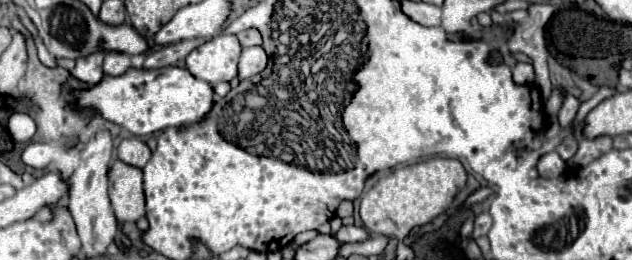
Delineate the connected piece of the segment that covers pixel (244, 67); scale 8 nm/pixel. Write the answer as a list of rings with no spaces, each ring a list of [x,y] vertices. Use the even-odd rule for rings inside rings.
[[[248,47],[242,51],[240,55],[240,63],[238,63],[238,77],[240,79],[250,79],[256,73],[260,73],[268,63],[266,51],[262,47]]]

